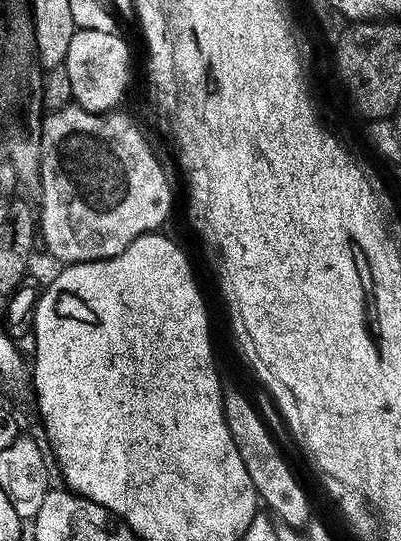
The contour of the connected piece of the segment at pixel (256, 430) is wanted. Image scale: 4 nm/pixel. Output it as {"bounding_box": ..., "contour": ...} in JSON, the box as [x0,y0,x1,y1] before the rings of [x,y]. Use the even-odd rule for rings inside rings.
{"bounding_box":[223,391,311,522],"contour":[[[228,391],[223,397],[223,413],[229,426],[229,434],[233,434],[233,442],[241,454],[241,462],[245,462],[249,478],[253,478],[255,495],[264,505],[268,504],[272,508],[270,511],[276,517],[279,515],[283,522],[310,521],[311,504],[307,501],[307,492],[299,485],[298,478],[291,473],[282,450],[275,445],[275,440],[271,437],[266,422],[259,417],[258,410],[241,393]]]}

